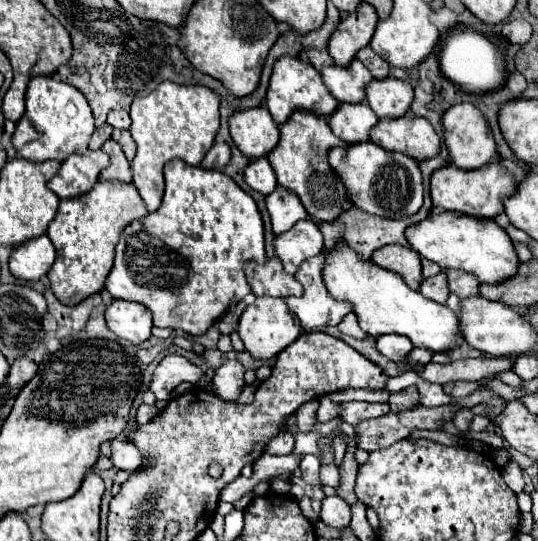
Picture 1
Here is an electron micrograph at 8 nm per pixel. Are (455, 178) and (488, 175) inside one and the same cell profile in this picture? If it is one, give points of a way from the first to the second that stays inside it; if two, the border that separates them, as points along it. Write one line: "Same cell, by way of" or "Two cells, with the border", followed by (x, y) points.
Same cell, by way of (471, 189)

